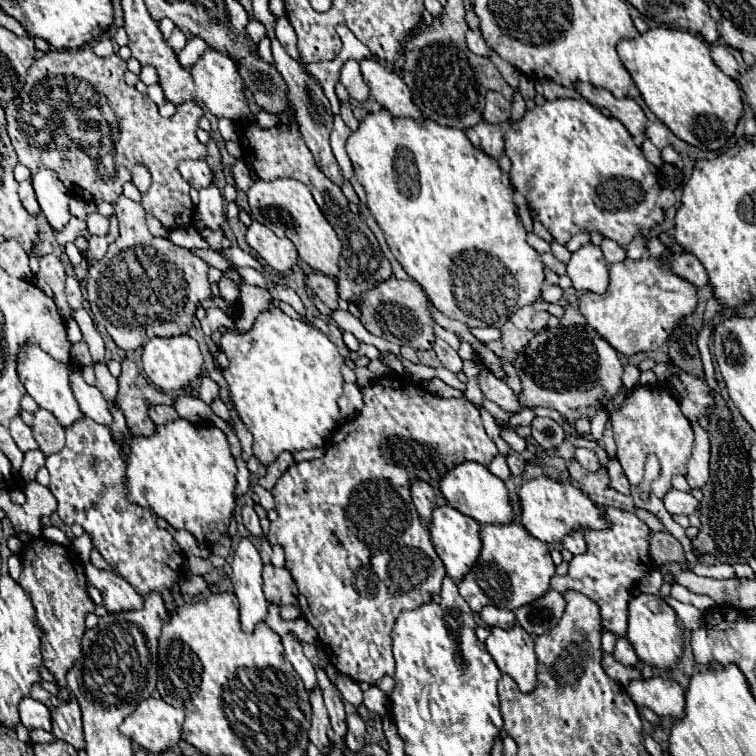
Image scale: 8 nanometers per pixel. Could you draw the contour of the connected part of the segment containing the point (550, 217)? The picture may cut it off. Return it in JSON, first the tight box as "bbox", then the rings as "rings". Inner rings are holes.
{"bbox":[504,98,664,248],"rings":[[[576,98],[546,100],[544,104],[528,110],[520,120],[512,120],[506,126],[504,140],[506,156],[512,162],[512,188],[526,198],[528,206],[536,212],[538,222],[554,236],[556,242],[568,244],[570,238],[582,230],[598,230],[604,238],[616,240],[626,248],[638,230],[648,234],[654,224],[664,220],[662,208],[656,206],[660,192],[656,166],[642,156],[642,150],[634,144],[622,122],[604,116],[590,102]]]}

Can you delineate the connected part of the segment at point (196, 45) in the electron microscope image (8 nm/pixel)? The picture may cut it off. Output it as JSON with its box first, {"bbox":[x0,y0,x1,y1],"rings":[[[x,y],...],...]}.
{"bbox":[178,36,208,68],"rings":[[[190,36],[188,42],[186,42],[186,46],[184,46],[184,50],[182,50],[180,56],[178,56],[180,64],[186,64],[186,68],[188,68],[190,64],[194,64],[194,62],[202,56],[202,52],[204,52],[206,48],[208,48],[208,44],[206,44],[200,36]]]}

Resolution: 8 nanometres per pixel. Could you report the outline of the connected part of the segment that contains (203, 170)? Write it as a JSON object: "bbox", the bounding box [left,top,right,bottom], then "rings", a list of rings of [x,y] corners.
{"bbox":[180,160,214,190],"rings":[[[184,160],[180,164],[180,174],[196,190],[206,188],[206,184],[210,184],[214,180],[214,174],[204,160]]]}

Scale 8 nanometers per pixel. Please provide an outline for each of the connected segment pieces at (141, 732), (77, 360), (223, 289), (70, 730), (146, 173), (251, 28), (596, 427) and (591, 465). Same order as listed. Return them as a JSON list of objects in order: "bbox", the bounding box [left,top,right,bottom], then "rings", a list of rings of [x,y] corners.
[{"bbox":[120,698,184,754],"rings":[[[148,698],[120,724],[120,732],[152,754],[162,754],[180,742],[184,722],[182,708]]]},{"bbox":[70,340,93,369],"rings":[[[84,340],[76,344],[73,344],[70,353],[73,357],[71,359],[73,363],[75,365],[78,365],[81,369],[93,363],[93,359],[91,357],[88,345]]]},{"bbox":[218,276,240,302],"rings":[[[222,276],[222,280],[218,282],[218,288],[220,288],[220,296],[224,300],[230,300],[230,302],[234,302],[238,298],[238,294],[240,294],[238,288],[236,288],[236,282],[232,278],[228,278],[228,276]]]},{"bbox":[50,696,86,750],"rings":[[[70,696],[68,702],[50,708],[50,712],[52,712],[52,734],[60,740],[66,740],[76,750],[82,750],[86,744],[82,736],[82,714],[76,698]]]},{"bbox":[132,164,152,194],"rings":[[[136,164],[136,166],[132,168],[132,182],[134,182],[134,186],[136,186],[142,194],[148,192],[148,188],[150,188],[150,184],[152,184],[150,170],[148,170],[144,164]]]},{"bbox":[246,20,266,46],"rings":[[[250,20],[250,22],[248,22],[248,26],[246,26],[246,34],[248,34],[248,38],[252,40],[252,44],[254,44],[254,46],[258,46],[258,42],[266,36],[266,32],[264,32],[262,24],[258,24],[256,20]]]},{"bbox":[592,406,608,438],"rings":[[[602,406],[602,408],[598,408],[598,414],[596,414],[594,420],[592,420],[592,434],[594,434],[596,438],[602,436],[604,428],[606,428],[606,420],[608,420],[608,410],[606,410],[606,406]]]},{"bbox":[576,450,598,472],"rings":[[[576,450],[576,462],[580,462],[582,468],[586,468],[588,472],[596,472],[598,470],[598,460],[590,450]]]}]

